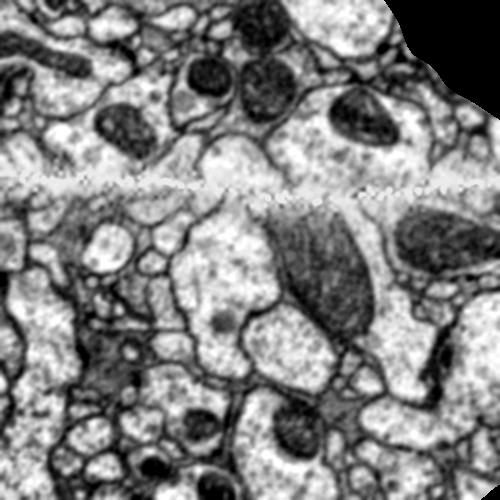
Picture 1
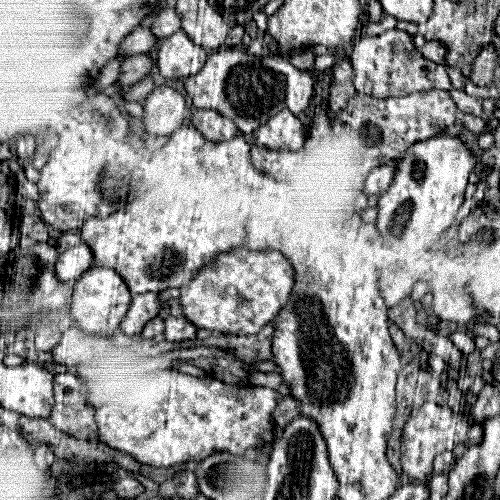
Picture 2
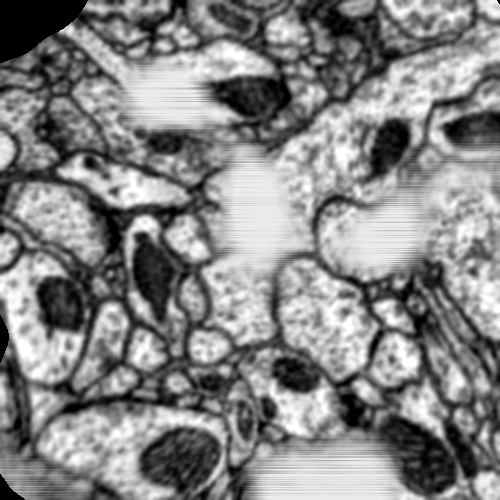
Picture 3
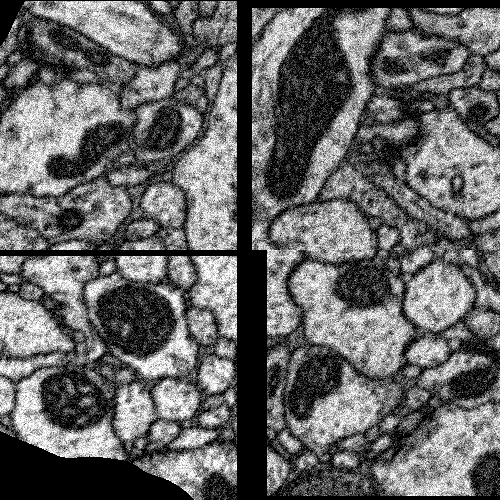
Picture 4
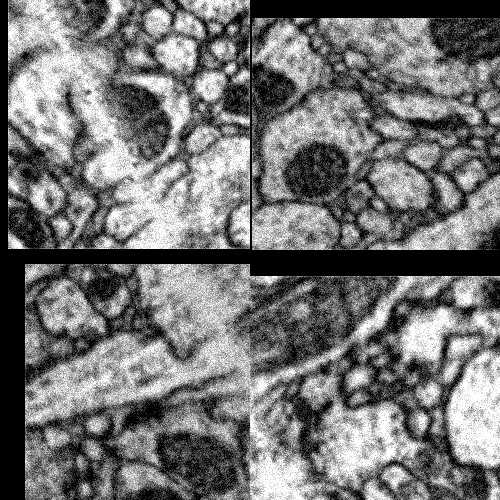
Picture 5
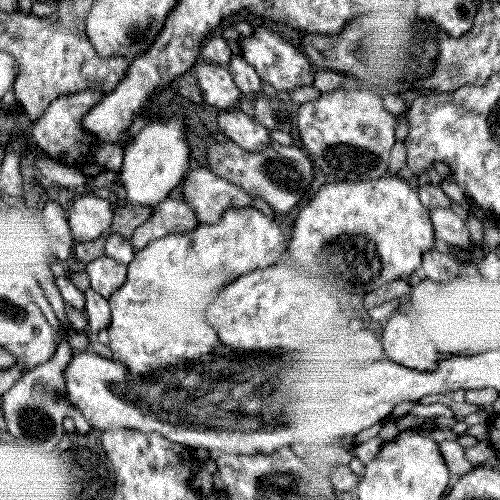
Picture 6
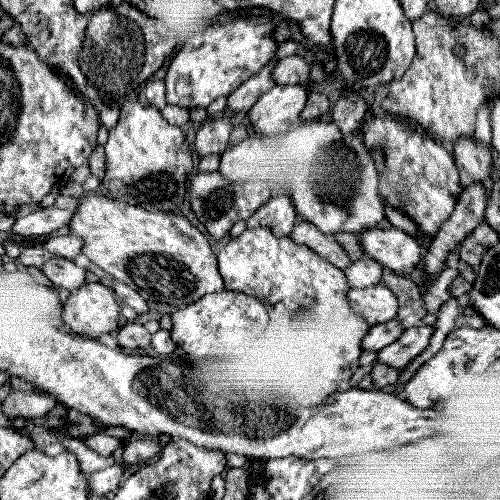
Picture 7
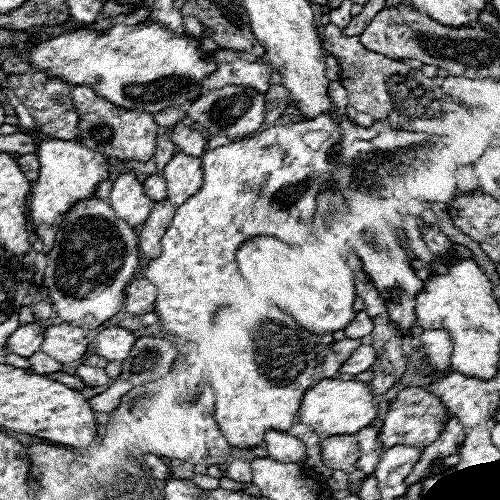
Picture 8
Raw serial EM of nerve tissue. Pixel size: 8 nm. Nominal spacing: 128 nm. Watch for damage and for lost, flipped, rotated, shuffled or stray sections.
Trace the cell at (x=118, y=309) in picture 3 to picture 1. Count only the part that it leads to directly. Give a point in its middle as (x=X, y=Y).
(x=65, y=463)

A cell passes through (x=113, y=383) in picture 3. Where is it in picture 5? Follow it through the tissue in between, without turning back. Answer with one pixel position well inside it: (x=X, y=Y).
(x=185, y=23)

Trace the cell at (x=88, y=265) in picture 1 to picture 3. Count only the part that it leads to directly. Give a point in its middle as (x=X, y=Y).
(x=185, y=236)

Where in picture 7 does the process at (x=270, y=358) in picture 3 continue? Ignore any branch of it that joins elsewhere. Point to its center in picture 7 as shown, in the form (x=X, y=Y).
(x=146, y=165)

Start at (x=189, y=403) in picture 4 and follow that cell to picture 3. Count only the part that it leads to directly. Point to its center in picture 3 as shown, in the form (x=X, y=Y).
(x=148, y=350)

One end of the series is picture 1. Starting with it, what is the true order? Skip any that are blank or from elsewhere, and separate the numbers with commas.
1, 6, 7, 5, 8, 4, 2, 3

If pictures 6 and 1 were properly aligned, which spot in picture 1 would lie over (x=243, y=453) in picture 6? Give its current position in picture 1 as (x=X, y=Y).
(x=376, y=234)

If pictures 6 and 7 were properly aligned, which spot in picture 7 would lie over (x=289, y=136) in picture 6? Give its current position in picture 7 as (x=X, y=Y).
(x=198, y=168)

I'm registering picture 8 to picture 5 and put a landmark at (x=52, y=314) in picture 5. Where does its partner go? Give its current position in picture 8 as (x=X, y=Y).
(x=218, y=53)

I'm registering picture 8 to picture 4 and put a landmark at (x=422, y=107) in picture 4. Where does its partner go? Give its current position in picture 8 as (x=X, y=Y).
(x=460, y=238)

